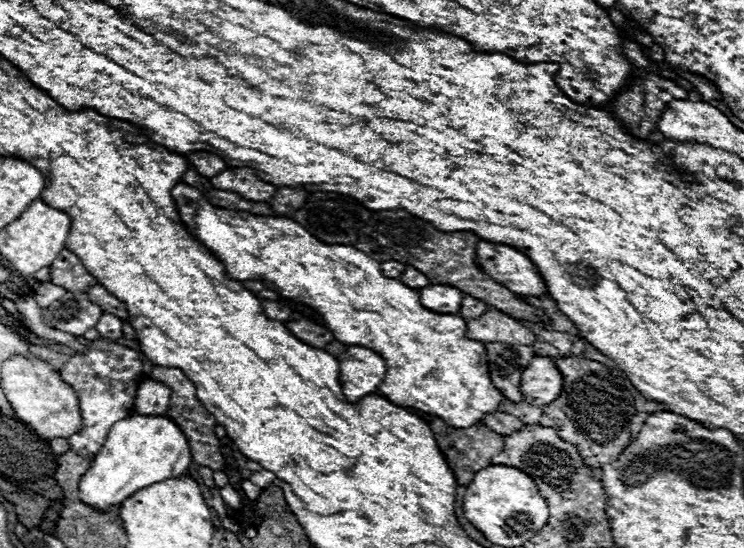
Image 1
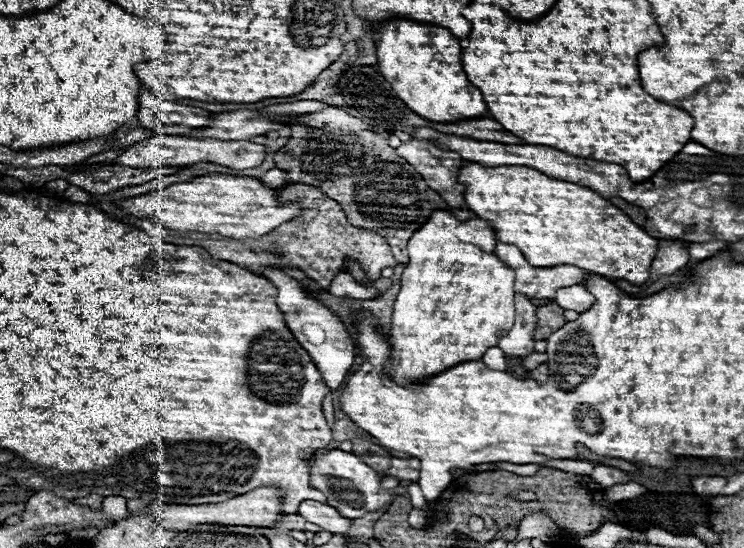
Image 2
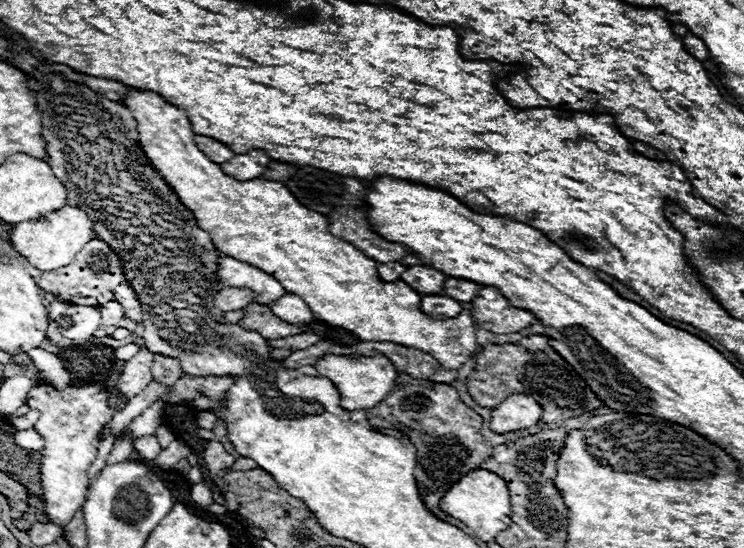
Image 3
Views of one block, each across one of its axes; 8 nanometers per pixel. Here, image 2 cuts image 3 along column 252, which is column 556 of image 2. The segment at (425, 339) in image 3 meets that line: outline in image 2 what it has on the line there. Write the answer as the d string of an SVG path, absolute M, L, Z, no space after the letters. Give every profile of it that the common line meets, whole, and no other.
M466 162L460 168L462 184L466 184L466 204L470 210L488 220L496 232L498 242L514 244L524 252L524 258L532 266L550 268L552 264L576 264L592 274L600 274L612 280L626 280L634 286L642 286L650 278L650 266L658 252L658 240L648 236L640 226L636 226L620 208L610 204L610 200L598 196L594 190L570 184L564 180L548 178L538 170L526 166L498 166L486 168L476 162Z

